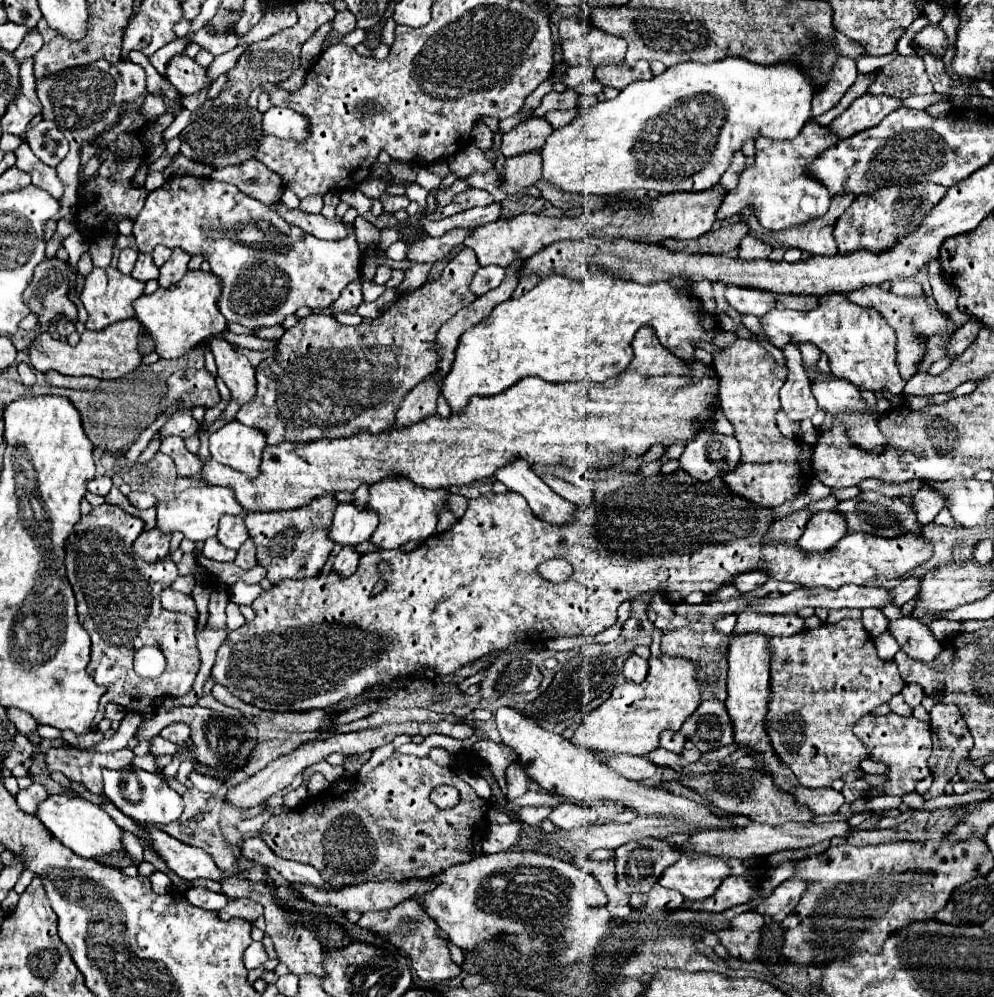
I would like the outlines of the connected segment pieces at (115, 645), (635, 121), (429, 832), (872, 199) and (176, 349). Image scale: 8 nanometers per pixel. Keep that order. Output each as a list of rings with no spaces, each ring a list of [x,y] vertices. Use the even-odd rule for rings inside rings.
[[[100,505],[94,507],[88,515],[84,515],[66,543],[66,577],[74,589],[78,603],[78,619],[82,627],[88,631],[92,639],[92,655],[88,663],[88,673],[94,677],[98,685],[104,685],[108,691],[102,697],[102,705],[106,703],[130,703],[148,695],[156,699],[160,695],[186,695],[190,693],[194,679],[198,675],[198,645],[196,645],[196,619],[180,611],[168,611],[160,603],[162,591],[178,577],[176,563],[172,559],[162,559],[156,563],[138,561],[132,551],[132,543],[144,531],[144,523],[140,517],[126,513],[118,505]],[[146,645],[158,645],[166,657],[166,669],[156,679],[144,679],[134,671],[134,655],[138,649]]]
[[[726,57],[722,61],[714,61],[714,63],[694,63],[694,61],[684,61],[678,63],[674,67],[668,67],[662,75],[652,77],[648,81],[634,81],[630,83],[626,89],[620,91],[618,97],[608,99],[608,101],[600,101],[598,105],[590,107],[590,109],[578,109],[576,117],[560,127],[554,129],[554,133],[546,139],[546,145],[542,149],[542,177],[556,185],[558,189],[566,191],[566,193],[580,193],[580,195],[616,195],[620,191],[628,191],[628,189],[646,189],[646,191],[658,191],[658,193],[674,193],[674,191],[704,191],[714,187],[720,177],[724,175],[724,171],[730,165],[730,153],[738,151],[744,141],[748,139],[756,139],[756,135],[766,135],[770,139],[794,139],[802,127],[806,125],[806,121],[810,121],[812,113],[810,113],[810,103],[816,95],[816,83],[812,81],[812,77],[806,77],[806,71],[802,71],[802,67],[794,61],[784,61],[784,63],[776,63],[776,65],[756,65],[746,61],[744,57]]]
[[[394,755],[394,757],[386,759],[382,765],[378,765],[378,767],[370,773],[370,777],[366,779],[366,783],[360,781],[360,779],[356,779],[356,777],[352,777],[352,779],[348,777],[348,779],[344,779],[340,785],[330,785],[330,787],[328,787],[326,791],[322,791],[320,795],[308,799],[308,801],[302,803],[298,809],[292,809],[292,811],[286,811],[286,813],[278,815],[278,817],[272,817],[270,821],[264,823],[260,837],[268,843],[268,847],[270,847],[278,857],[290,859],[290,861],[298,861],[298,863],[314,865],[314,867],[322,873],[322,877],[324,877],[326,881],[330,881],[332,885],[360,885],[360,883],[384,881],[384,879],[430,877],[432,873],[438,873],[438,871],[442,871],[442,869],[446,869],[446,867],[450,867],[450,865],[472,861],[476,855],[482,855],[482,845],[474,845],[476,833],[478,833],[476,827],[480,827],[480,825],[482,825],[482,799],[474,793],[474,789],[472,789],[466,781],[462,781],[462,779],[460,779],[456,773],[452,773],[450,769],[436,765],[436,763],[434,763],[432,759],[428,759],[428,757],[420,759],[420,757],[414,757],[414,755]],[[444,783],[446,783],[446,785],[452,785],[452,787],[456,787],[456,789],[460,791],[460,803],[454,805],[454,807],[450,807],[450,809],[440,809],[440,807],[436,807],[436,805],[428,799],[428,795],[432,793],[432,789],[438,787],[438,785],[444,785]]]
[[[902,183],[902,185],[886,185],[876,189],[866,197],[856,197],[854,203],[838,217],[834,225],[834,239],[838,245],[838,253],[856,253],[870,251],[882,253],[882,249],[890,249],[894,241],[906,237],[906,233],[914,233],[922,223],[922,217],[934,209],[934,205],[946,195],[946,187],[938,183]]]
[[[188,271],[170,289],[158,289],[152,295],[142,295],[134,301],[136,319],[154,337],[156,351],[164,359],[178,359],[190,347],[196,347],[206,337],[226,331],[226,319],[218,309],[218,293],[222,293],[222,281],[218,283],[210,271]]]

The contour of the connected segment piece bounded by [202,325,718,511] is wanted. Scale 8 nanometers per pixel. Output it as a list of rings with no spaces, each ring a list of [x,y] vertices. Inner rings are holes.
[[[638,329],[634,341],[634,359],[626,371],[604,383],[548,383],[540,377],[524,377],[514,383],[508,391],[494,397],[472,397],[462,409],[462,413],[452,413],[450,417],[430,415],[414,425],[402,429],[390,429],[380,435],[356,433],[354,437],[336,437],[334,441],[308,441],[306,445],[294,445],[294,441],[282,441],[282,445],[268,445],[262,453],[262,465],[258,477],[246,477],[226,465],[218,465],[212,457],[202,461],[204,483],[232,487],[236,491],[236,501],[246,511],[286,511],[308,505],[312,499],[324,493],[356,491],[362,483],[378,483],[388,475],[408,475],[416,485],[426,489],[466,485],[482,479],[490,479],[498,467],[502,467],[514,455],[520,455],[528,463],[556,465],[566,461],[572,469],[604,467],[612,463],[612,455],[632,453],[642,455],[654,443],[672,445],[674,441],[690,441],[696,435],[692,427],[694,419],[704,419],[704,429],[714,431],[714,411],[716,405],[712,397],[718,395],[716,373],[702,363],[682,363],[670,351],[666,351],[654,329]]]

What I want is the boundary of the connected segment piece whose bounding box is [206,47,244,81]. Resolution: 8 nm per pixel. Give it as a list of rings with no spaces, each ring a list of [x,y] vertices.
[[[234,47],[232,51],[214,57],[212,65],[206,69],[206,77],[210,77],[210,81],[216,81],[220,75],[224,75],[226,71],[230,71],[230,69],[236,65],[236,61],[238,61],[238,57],[240,57],[242,53],[244,53],[244,51],[240,51],[238,47]]]

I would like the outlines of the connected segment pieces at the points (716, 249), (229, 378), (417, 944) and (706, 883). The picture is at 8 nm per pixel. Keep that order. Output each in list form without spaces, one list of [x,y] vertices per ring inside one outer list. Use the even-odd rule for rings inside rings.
[[[734,223],[728,227],[720,227],[716,231],[708,231],[698,239],[690,241],[678,241],[668,239],[662,245],[670,251],[686,251],[686,253],[710,253],[710,255],[722,255],[740,245],[740,241],[746,237],[748,225],[746,223]]]
[[[214,337],[210,341],[210,351],[216,357],[218,375],[228,385],[232,399],[238,403],[248,403],[256,395],[256,369],[250,365],[248,357],[236,351],[236,345],[230,341],[222,341],[220,337]]]
[[[410,899],[394,909],[390,909],[390,913],[364,913],[358,921],[358,925],[362,929],[370,929],[380,933],[382,937],[388,939],[388,943],[396,945],[398,949],[406,951],[410,955],[412,961],[412,969],[416,971],[416,975],[422,981],[444,981],[444,979],[452,979],[460,973],[460,967],[452,961],[448,945],[442,937],[438,937],[436,933],[436,921],[420,907],[420,903],[416,899]]]
[[[684,853],[670,869],[666,869],[666,873],[662,873],[660,885],[680,891],[686,899],[702,901],[714,895],[718,885],[730,875],[730,867],[718,857],[698,855],[690,859],[690,855]]]

